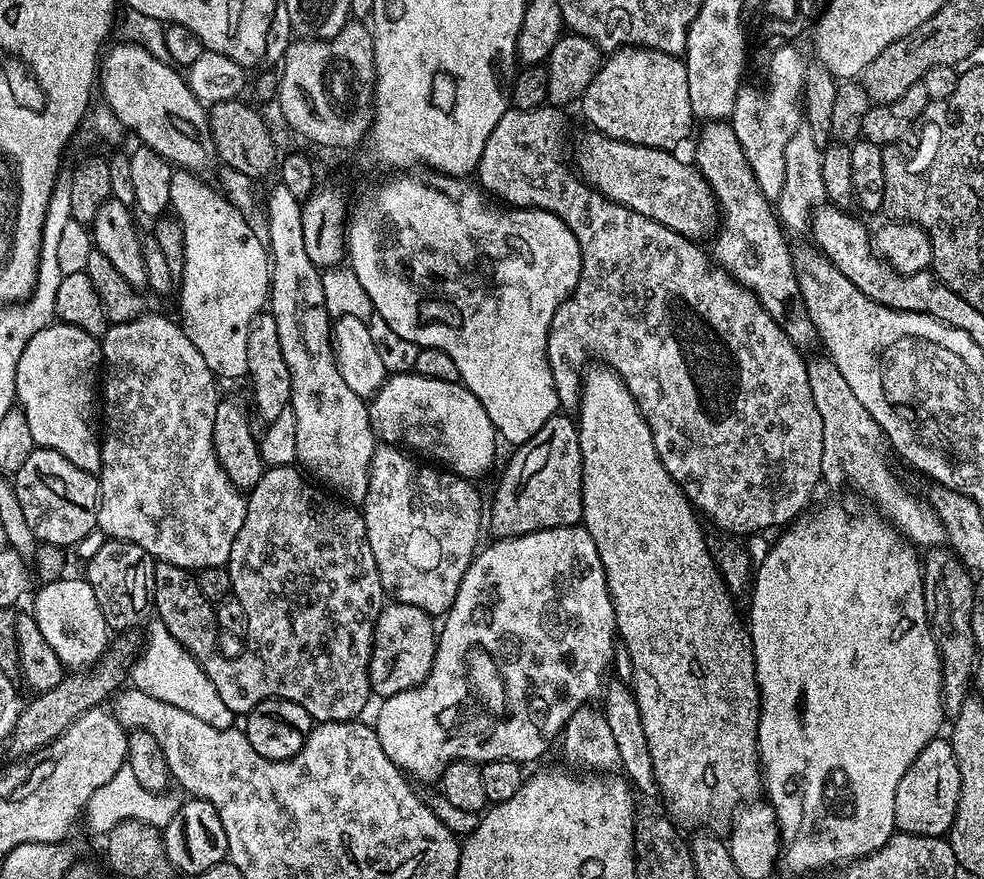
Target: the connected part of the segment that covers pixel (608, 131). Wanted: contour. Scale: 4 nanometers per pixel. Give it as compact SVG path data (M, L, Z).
M625 46L616 49L601 63L598 74L594 74L594 82L590 82L590 86L586 86L584 95L582 97L582 105L584 104L584 116L589 120L591 127L595 131L603 132L604 135L609 136L611 140L625 140L631 144L641 144L647 148L662 148L665 150L676 150L676 147L687 138L691 137L692 124L694 125L694 117L692 115L692 107L690 106L690 82L686 78L686 66L680 56L671 56L665 52L659 52L653 48L646 48L643 46Z

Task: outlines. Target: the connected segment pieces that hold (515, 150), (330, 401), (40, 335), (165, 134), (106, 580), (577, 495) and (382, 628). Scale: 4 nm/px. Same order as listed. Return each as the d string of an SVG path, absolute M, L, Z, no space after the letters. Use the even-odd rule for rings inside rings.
M545 106L543 108L535 108L534 110L526 110L525 112L517 112L510 110L506 114L502 114L502 118L498 118L498 126L494 126L494 131L490 134L490 138L486 138L486 146L480 155L480 162L478 165L478 183L485 192L491 194L497 201L503 202L505 205L514 208L541 208L550 214L554 214L558 218L562 218L562 222L566 222L566 226L570 226L570 230L574 234L574 238L578 238L578 250L582 254L582 270L578 278L578 286L574 286L572 295L567 300L562 302L562 306L558 306L558 310L554 314L554 318L548 327L548 361L550 362L550 374L554 378L554 390L560 399L560 408L565 413L572 414L580 407L580 393L582 391L582 369L589 363L588 355L597 356L597 361L603 362L607 367L613 368L614 371L622 378L622 382L630 390L630 394L636 400L636 404L640 407L640 413L645 422L650 426L650 434L654 438L654 446L658 450L658 458L662 462L662 466L666 466L666 470L673 478L676 479L676 485L684 491L685 496L692 501L694 509L703 511L718 527L724 532L746 532L745 534L763 533L766 528L779 529L781 526L787 526L805 511L804 507L812 500L812 495L816 492L816 487L821 487L822 477L820 471L822 470L822 418L818 415L818 406L814 406L814 394L810 394L810 378L808 377L808 365L801 349L797 348L792 339L784 333L782 326L778 326L778 322L774 322L774 318L770 318L770 314L760 304L760 300L748 288L743 288L740 284L736 283L723 268L714 266L713 261L710 259L709 253L704 252L696 246L697 241L681 234L670 230L666 226L662 226L662 222L654 222L650 218L646 218L642 214L638 214L629 208L623 208L621 204L616 204L613 200L609 200L607 196L603 196L601 192L596 191L595 188L588 187L579 175L560 157L560 135L564 132L564 116L559 107Z
M277 190L272 196L270 216L276 222L288 220L288 232L274 230L266 247L270 257L270 311L274 322L278 322L282 358L286 358L286 366L290 366L290 407L298 434L296 458L309 473L312 471L317 476L315 479L321 485L337 488L347 503L360 506L368 493L368 471L378 446L368 417L368 404L354 394L350 386L346 386L336 365L334 324L324 305L322 276L316 274L313 280L304 280L306 259L302 242L301 200L286 191Z
M53 322L38 331L26 345L18 363L15 403L30 426L30 438L37 448L58 450L62 458L74 462L78 470L96 474L100 470L100 441L98 431L98 377L102 372L102 344L97 337L78 330L78 326Z
M121 42L122 44L116 44L112 49L109 47L107 51L103 53L102 59L98 64L98 92L104 95L102 98L103 103L108 106L109 110L115 114L119 120L119 124L124 130L128 132L136 132L136 136L140 139L139 143L145 148L154 150L163 160L168 161L169 164L175 166L177 169L185 172L194 172L197 174L203 173L204 168L204 144L206 148L206 108L205 105L200 103L198 98L194 98L194 94L190 90L187 79L183 75L180 76L175 67L167 59L160 59L155 57L154 54L143 48L140 44L131 42Z
M125 540L103 541L96 548L96 553L88 560L86 583L94 590L98 598L102 618L111 631L130 630L136 627L153 607L152 591L154 590L154 570L157 561L142 546Z
M568 414L551 416L526 443L519 445L504 468L504 477L496 488L496 497L492 500L492 528L497 537L521 536L538 530L561 528L571 524L580 524L582 514L582 454L580 438L573 417Z
M385 603L372 635L370 686L373 693L377 697L387 698L423 684L434 666L437 639L437 621L427 612L409 604Z

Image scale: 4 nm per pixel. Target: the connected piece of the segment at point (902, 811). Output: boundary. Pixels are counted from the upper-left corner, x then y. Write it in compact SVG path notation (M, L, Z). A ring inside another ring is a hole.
M944 738L931 740L922 746L918 758L910 762L906 774L902 774L902 782L898 782L898 790L894 794L897 829L915 836L944 836L951 832L958 810L959 789L958 762L951 743Z

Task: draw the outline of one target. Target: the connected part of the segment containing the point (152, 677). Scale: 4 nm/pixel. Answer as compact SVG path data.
M153 619L148 628L148 645L132 661L130 669L131 683L150 698L158 698L162 702L170 702L170 706L178 706L178 710L186 710L194 714L194 718L202 718L202 722L210 722L210 726L231 728L234 714L222 702L221 695L214 688L210 678L203 672L203 666L170 634L162 621Z

